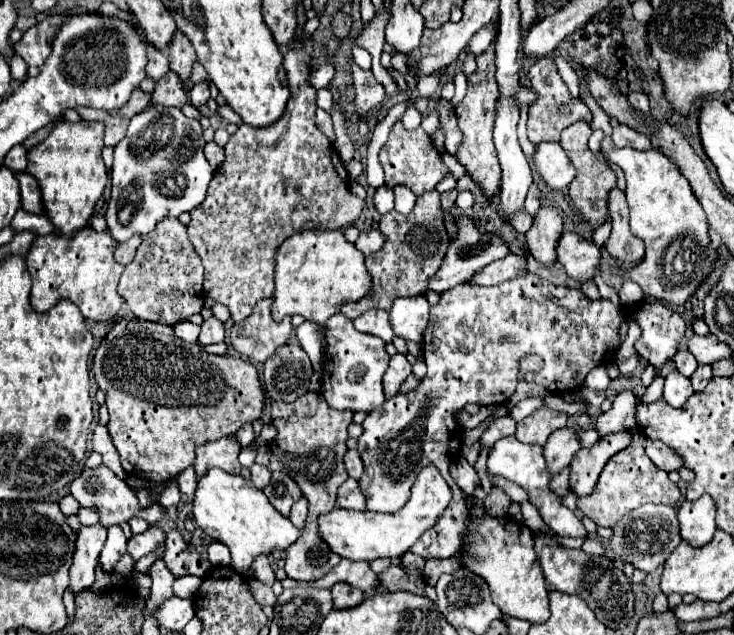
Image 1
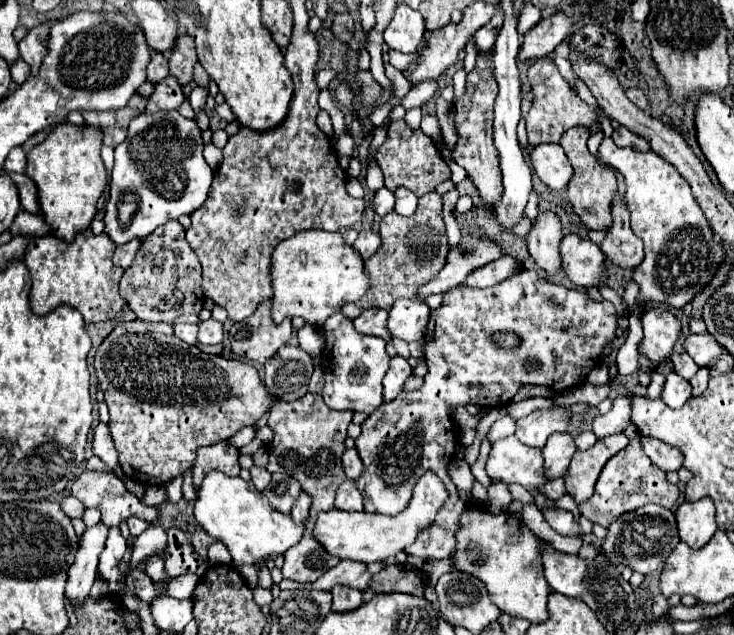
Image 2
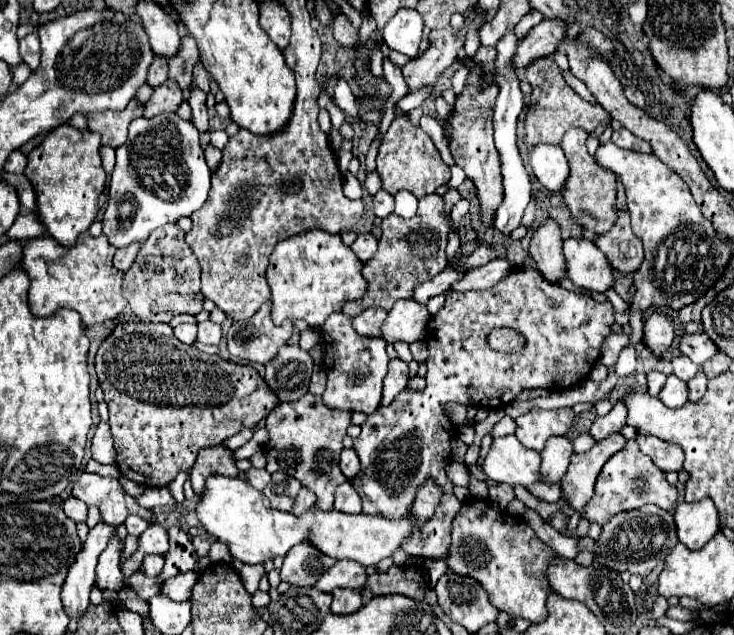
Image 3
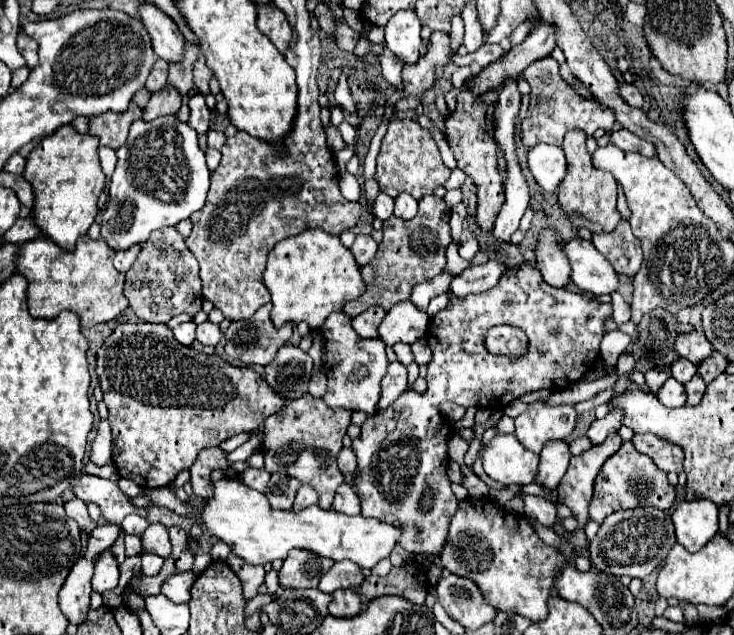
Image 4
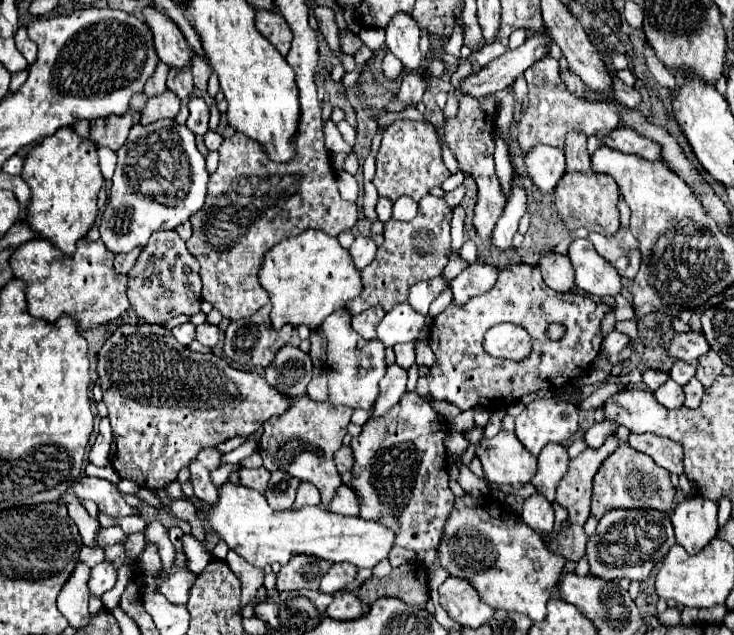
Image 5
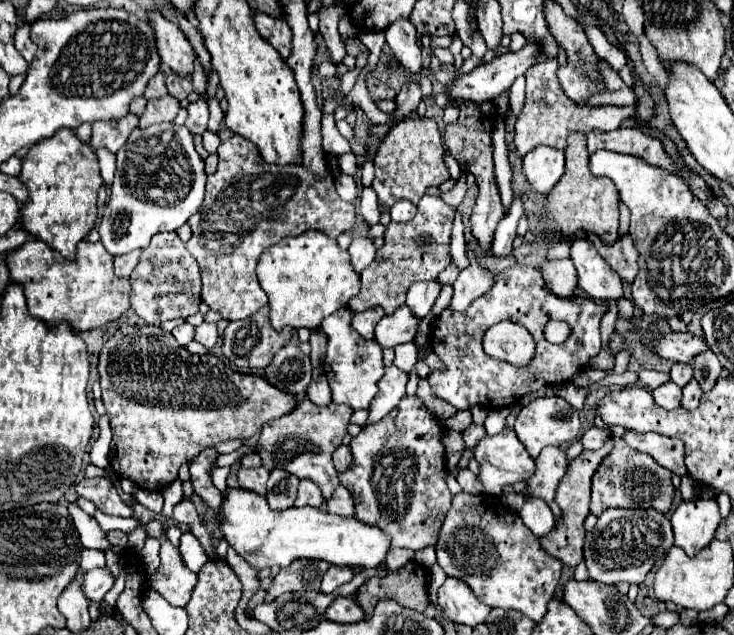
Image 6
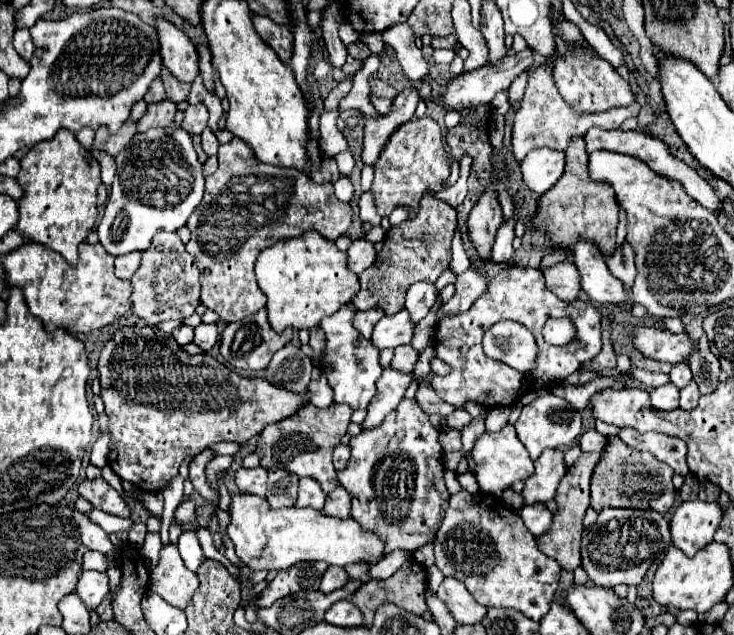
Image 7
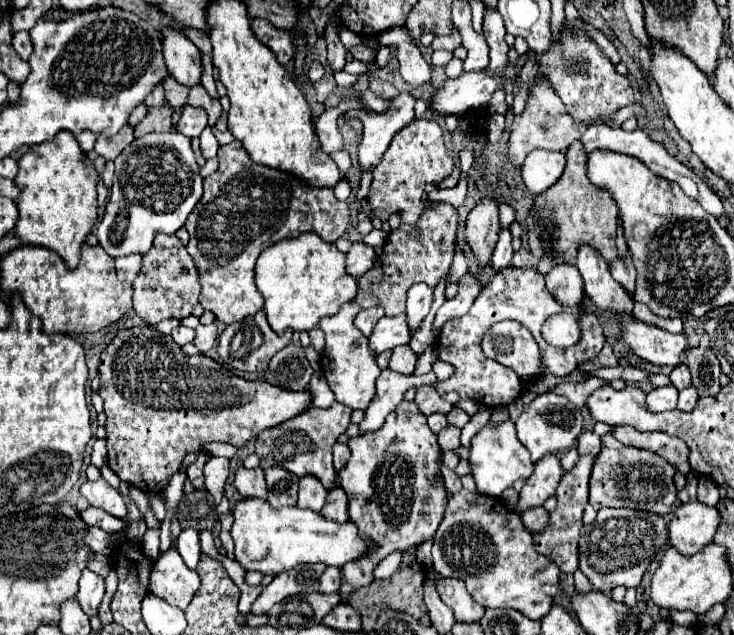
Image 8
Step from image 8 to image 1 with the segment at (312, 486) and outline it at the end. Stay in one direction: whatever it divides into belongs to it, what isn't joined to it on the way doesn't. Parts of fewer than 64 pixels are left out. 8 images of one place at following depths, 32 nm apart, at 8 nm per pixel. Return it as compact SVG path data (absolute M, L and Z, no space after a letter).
M302 496L302 498L292 506L290 522L302 530L304 524L306 524L306 514L308 514L308 504L306 504L306 500L304 500L304 496Z

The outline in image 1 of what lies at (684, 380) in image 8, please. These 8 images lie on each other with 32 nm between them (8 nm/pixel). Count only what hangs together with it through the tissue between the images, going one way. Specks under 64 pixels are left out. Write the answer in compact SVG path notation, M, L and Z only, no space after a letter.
M680 350L676 356L674 356L674 364L676 364L676 370L684 376L692 376L698 362L694 360L694 356L688 352L688 350Z

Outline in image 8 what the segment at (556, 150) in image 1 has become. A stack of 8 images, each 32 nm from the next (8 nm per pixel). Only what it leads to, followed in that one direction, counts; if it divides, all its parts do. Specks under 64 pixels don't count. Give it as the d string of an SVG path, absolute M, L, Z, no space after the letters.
M532 150L522 164L522 180L532 194L548 190L564 172L564 152Z

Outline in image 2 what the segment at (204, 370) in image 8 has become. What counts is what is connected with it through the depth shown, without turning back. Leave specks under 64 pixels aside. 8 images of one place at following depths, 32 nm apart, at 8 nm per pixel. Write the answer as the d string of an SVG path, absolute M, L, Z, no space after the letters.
M132 320L132 322L118 322L114 326L114 330L104 338L104 342L100 344L96 356L94 356L94 370L98 376L98 386L104 390L106 394L106 404L110 410L110 434L114 440L114 446L118 450L120 456L120 466L124 470L124 474L132 480L138 480L142 484L150 484L150 486L162 486L166 482L170 482L172 478L184 474L188 468L192 468L194 458L196 458L196 450L200 446L208 446L214 444L216 440L226 440L232 438L240 428L244 426L252 426L254 422L258 422L262 418L262 414L270 408L272 404L272 396L268 396L264 384L258 378L258 370L250 364L250 362L242 362L242 360L232 360L232 358L224 358L224 356L212 356L212 354L204 354L198 346L194 344L184 344L180 338L174 336L174 330L170 324L154 324L154 322L142 322L142 320Z

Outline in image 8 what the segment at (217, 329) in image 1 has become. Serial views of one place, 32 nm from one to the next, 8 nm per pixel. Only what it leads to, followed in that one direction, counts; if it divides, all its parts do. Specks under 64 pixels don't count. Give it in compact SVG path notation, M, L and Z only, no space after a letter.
M206 324L206 326L198 326L196 328L196 338L194 338L194 346L204 354L208 352L214 344L216 344L216 338L218 338L218 330L216 330L216 324Z

